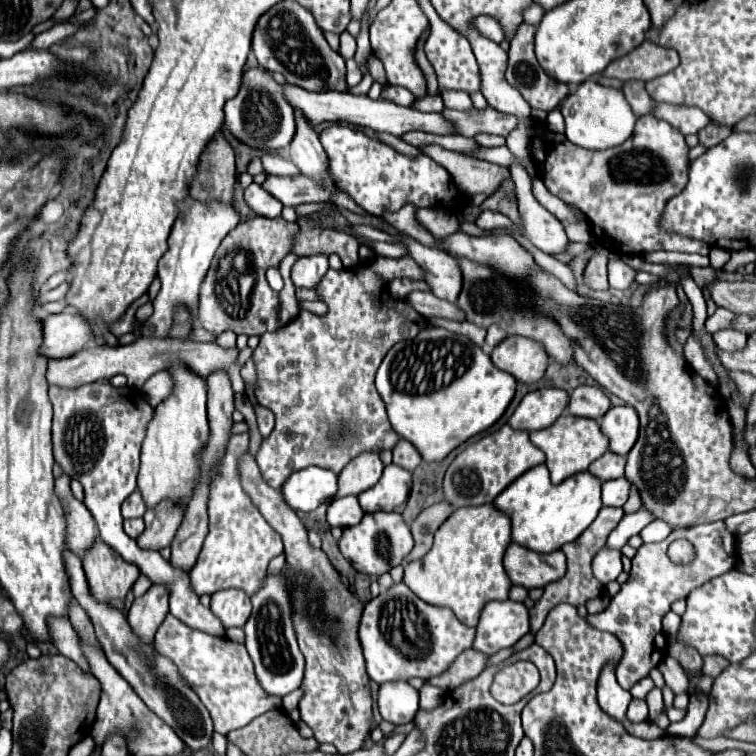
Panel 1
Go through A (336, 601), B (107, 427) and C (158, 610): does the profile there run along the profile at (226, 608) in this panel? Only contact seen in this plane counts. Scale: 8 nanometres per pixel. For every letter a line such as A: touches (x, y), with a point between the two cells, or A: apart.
A: apart
B: touches (217, 617)
C: apart

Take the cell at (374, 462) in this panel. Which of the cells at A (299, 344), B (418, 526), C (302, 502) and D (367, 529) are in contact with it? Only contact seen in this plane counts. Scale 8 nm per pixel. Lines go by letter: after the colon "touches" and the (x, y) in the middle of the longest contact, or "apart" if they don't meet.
A: touches (356, 456)
B: apart
C: touches (337, 487)
D: apart

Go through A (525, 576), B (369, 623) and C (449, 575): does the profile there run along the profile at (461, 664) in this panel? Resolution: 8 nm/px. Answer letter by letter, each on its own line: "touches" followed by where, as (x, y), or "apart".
A: apart
B: touches (449, 664)
C: apart

